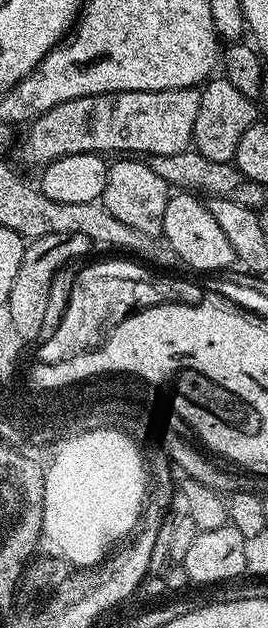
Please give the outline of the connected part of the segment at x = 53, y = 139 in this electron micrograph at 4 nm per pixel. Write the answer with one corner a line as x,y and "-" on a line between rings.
177,88
176,90
162,90
161,92
117,92
116,94
94,94
93,96
85,96
77,100
69,100
65,104
57,104
57,108
53,108
49,112
45,112
41,117
34,119
26,127
27,135
22,135
21,145
18,147
19,154
31,166
42,168
48,166
55,158
60,158
66,154
89,154
96,153
106,155
107,150
123,150
119,152
128,152
133,156
150,156
157,154
159,156
167,156
173,152
181,152
188,149
193,142
193,124
197,124
197,108
201,108
201,93
195,88

